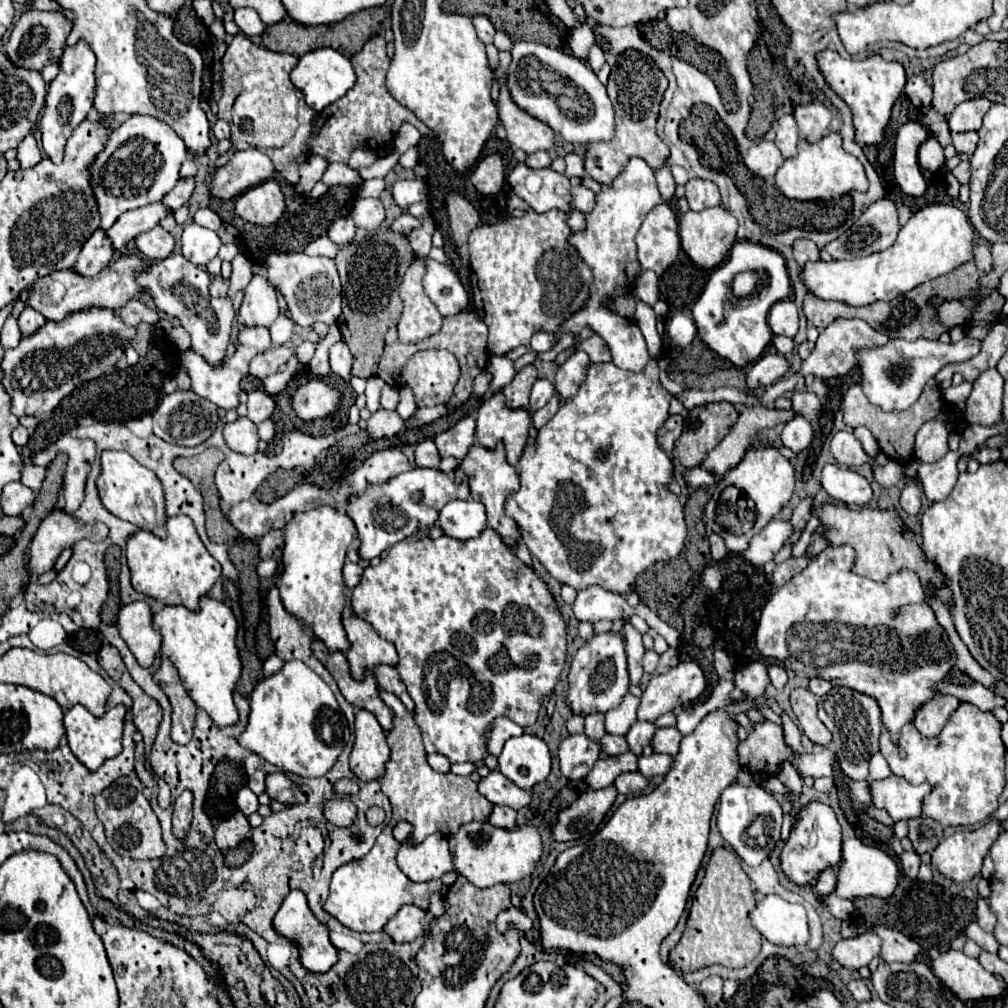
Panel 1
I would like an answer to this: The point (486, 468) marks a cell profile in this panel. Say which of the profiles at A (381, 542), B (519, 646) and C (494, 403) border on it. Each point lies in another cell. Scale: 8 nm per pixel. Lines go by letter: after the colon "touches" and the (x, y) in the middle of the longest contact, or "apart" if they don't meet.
A: touches (461, 482)
B: touches (499, 535)
C: touches (495, 446)

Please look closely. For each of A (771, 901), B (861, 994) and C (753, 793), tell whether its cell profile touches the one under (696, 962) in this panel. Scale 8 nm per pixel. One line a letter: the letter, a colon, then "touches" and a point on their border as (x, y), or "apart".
A: touches (750, 919)
B: apart
C: touches (734, 852)

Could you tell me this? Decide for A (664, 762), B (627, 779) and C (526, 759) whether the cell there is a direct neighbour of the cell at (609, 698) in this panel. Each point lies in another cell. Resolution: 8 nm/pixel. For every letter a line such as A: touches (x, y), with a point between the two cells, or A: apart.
A: apart
B: apart
C: apart

